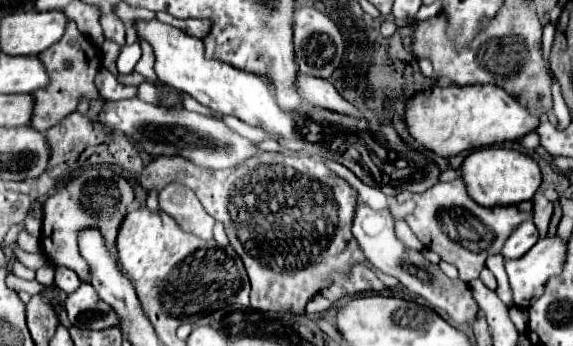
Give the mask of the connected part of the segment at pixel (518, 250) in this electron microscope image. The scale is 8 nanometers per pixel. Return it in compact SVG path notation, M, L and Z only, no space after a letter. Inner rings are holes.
M526 219L522 225L518 225L510 237L506 239L504 247L502 247L502 257L504 259L518 259L522 257L532 245L536 245L538 241L538 229L534 227L534 223L530 219Z

